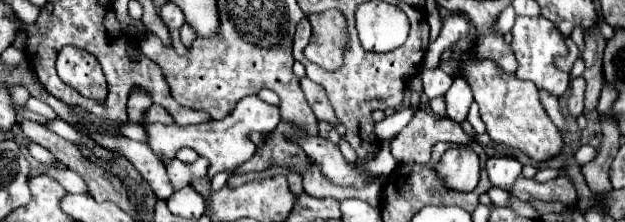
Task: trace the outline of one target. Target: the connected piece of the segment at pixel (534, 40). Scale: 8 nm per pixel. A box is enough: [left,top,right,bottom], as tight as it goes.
[511,16,571,96]

